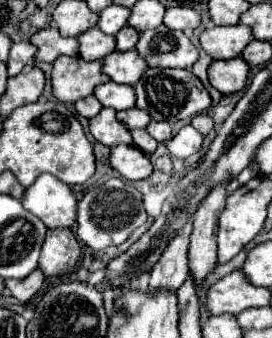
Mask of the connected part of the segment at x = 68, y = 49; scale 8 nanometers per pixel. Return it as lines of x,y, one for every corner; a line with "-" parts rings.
54,25
34,33
34,37
30,37
30,43
38,47
36,61
52,63
60,55
70,55
70,57
78,55
78,39
62,37

